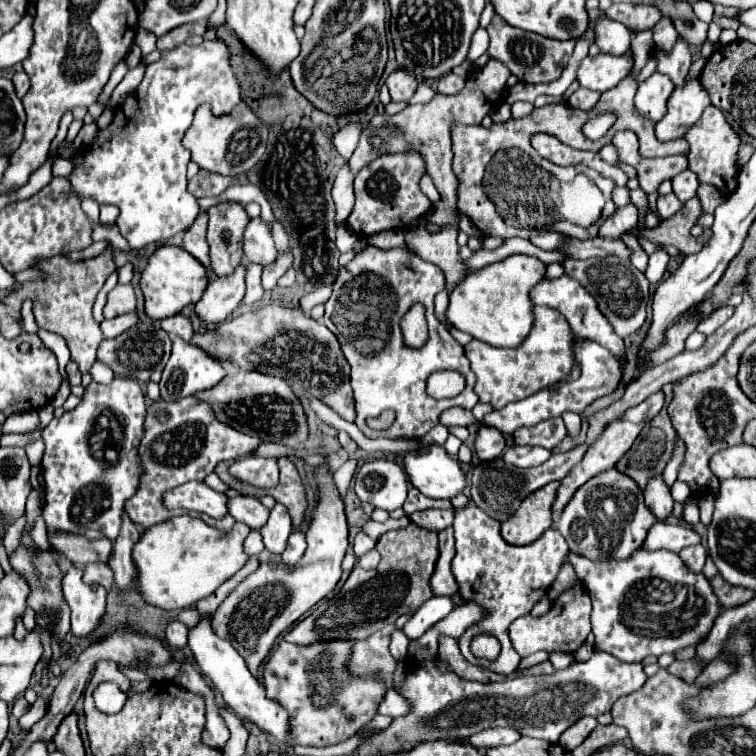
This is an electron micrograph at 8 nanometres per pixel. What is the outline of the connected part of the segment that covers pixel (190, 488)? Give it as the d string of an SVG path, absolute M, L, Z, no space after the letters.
M186 482L164 494L166 508L184 508L190 512L200 512L208 514L214 520L220 520L228 514L226 502L226 494L208 488L204 482Z

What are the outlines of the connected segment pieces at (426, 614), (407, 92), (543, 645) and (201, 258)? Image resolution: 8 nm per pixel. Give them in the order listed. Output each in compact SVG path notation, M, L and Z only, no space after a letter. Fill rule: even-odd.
M432 596L432 598L428 598L428 600L416 610L416 614L414 614L412 620L404 626L402 632L404 632L410 640L416 640L416 638L420 638L430 626L434 626L436 622L440 622L442 618L446 618L454 608L456 608L454 598L448 598L448 596Z
M398 70L398 72L392 72L388 76L386 86L388 86L390 96L392 96L394 102L400 102L400 100L406 100L408 102L414 96L414 92L416 92L418 80L412 74L408 74L404 70Z
M580 582L572 584L568 590L564 590L552 604L552 608L544 616L522 616L510 626L510 640L514 650L524 658L534 652L546 650L546 652L566 652L574 654L590 634L590 598Z
M200 214L196 222L184 232L184 248L206 268L208 276L214 276L210 270L210 258L208 258L208 244L206 244L206 224L208 216Z

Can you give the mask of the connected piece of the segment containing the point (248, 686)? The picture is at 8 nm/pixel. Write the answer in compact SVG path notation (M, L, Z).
M204 614L202 620L194 628L190 628L190 632L188 632L188 648L192 652L192 658L198 666L198 670L212 682L214 690L222 696L222 700L228 708L232 708L238 716L250 720L258 728L274 734L274 738L278 742L288 744L290 740L288 740L288 714L286 714L286 710L278 702L266 698L264 686L250 674L244 658L230 646L230 642L226 642L226 640L218 638L218 634L214 634L212 618L214 618L212 614Z

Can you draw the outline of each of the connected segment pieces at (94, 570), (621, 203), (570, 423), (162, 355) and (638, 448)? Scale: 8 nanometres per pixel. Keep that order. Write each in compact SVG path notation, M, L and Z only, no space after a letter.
M92 562L90 566L84 568L84 582L100 584L106 588L106 592L110 592L114 588L114 574L112 574L110 566L106 566L102 562Z
M622 186L622 188L614 188L612 196L614 196L614 204L616 204L618 208L624 208L626 204L630 204L630 190L628 190L626 186Z
M566 412L566 414L562 414L562 420L564 420L566 428L568 428L568 434L576 436L576 434L580 432L580 416L578 416L578 414Z
M142 322L120 334L118 338L112 340L102 340L98 346L98 360L106 362L114 374L118 376L128 376L138 382L148 382L152 370L162 370L170 358L170 346L172 340L170 336L160 328L158 322Z
M668 384L668 386L662 388L662 392L664 392L664 396L666 396L666 402L664 402L662 410L658 412L658 416L652 418L650 422L646 422L646 426L644 426L642 432L638 434L634 446L632 446L632 448L624 454L624 458L616 464L618 470L624 472L624 474L628 474L630 478L634 478L640 488L644 488L646 482L648 482L650 478L654 478L654 474L662 474L662 472L664 472L666 464L670 462L670 454L672 454L672 448L674 448L674 438L678 438L676 430L672 428L670 418L668 418L668 414L666 414L666 408L668 408L668 404L670 404L670 400L672 400L672 388L670 388L670 386L672 386L672 384Z

